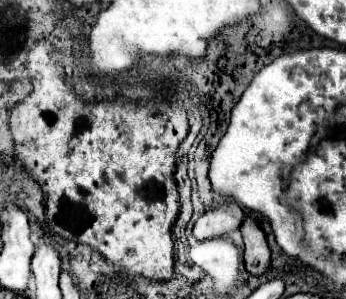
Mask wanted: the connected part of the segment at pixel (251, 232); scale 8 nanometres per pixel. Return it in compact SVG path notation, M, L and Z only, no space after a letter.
M250 216L244 218L240 226L242 238L244 238L244 264L246 270L254 276L264 274L270 266L270 248L266 244L266 236L260 230L258 222Z

